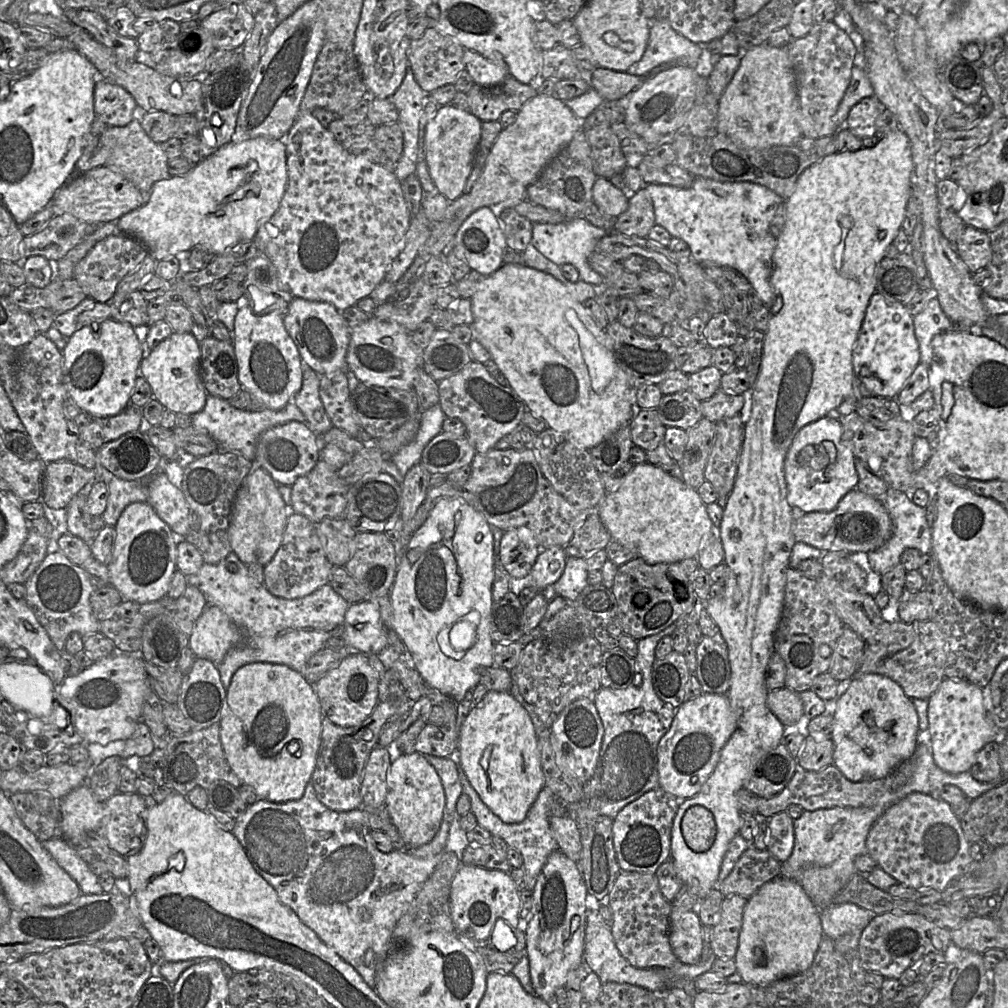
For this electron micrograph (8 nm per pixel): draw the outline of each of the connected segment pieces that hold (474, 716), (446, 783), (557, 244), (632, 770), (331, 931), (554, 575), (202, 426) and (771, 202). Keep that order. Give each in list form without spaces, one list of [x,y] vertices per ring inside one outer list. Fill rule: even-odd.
[[[488,691],[463,721],[458,749],[461,767],[481,800],[504,823],[521,823],[545,786],[537,735],[522,705],[508,692]]]
[[[432,755],[423,756],[435,768],[441,779],[446,797],[446,808],[443,819],[451,824],[456,812],[456,803],[463,794],[458,767],[450,757],[439,758]]]
[[[578,217],[557,224],[533,223],[531,243],[541,254],[556,265],[571,264],[575,266],[579,272],[579,280],[601,288],[604,278],[592,269],[589,264],[589,256],[597,251],[598,242],[607,234],[607,231],[594,226],[584,217]]]
[[[674,622],[663,631],[638,640],[638,654],[634,658],[636,673],[632,683],[626,689],[601,687],[593,702],[602,721],[604,735],[595,772],[583,786],[583,801],[599,815],[614,819],[626,805],[660,787],[657,746],[669,731],[676,709],[655,693],[652,665],[658,642],[665,636],[671,636],[676,629]]]
[[[311,781],[307,784],[303,797],[299,800],[284,803],[258,800],[248,806],[246,811],[235,819],[235,826],[231,832],[242,845],[255,871],[275,889],[281,903],[291,908],[304,925],[313,930],[328,947],[350,964],[370,988],[375,989],[377,974],[388,954],[392,951],[393,930],[399,919],[408,911],[421,887],[435,870],[440,862],[440,855],[430,858],[416,858],[404,850],[394,849],[390,853],[379,851],[372,840],[371,829],[362,807],[346,812],[337,812],[327,808],[317,798]]]
[[[552,546],[541,549],[530,571],[522,579],[510,579],[510,590],[519,595],[525,587],[536,587],[539,592],[550,590],[551,586],[562,576],[567,555],[563,547]]]
[[[209,394],[206,397],[204,408],[200,412],[191,415],[192,426],[198,431],[205,431],[210,435],[218,444],[218,451],[236,453],[249,461],[254,461],[257,441],[264,431],[290,421],[298,421],[305,422],[311,431],[321,437],[333,427],[329,417],[327,415],[323,416],[324,420],[321,423],[316,423],[314,420],[311,423],[307,422],[303,413],[292,401],[280,410],[265,408],[262,411],[246,411],[236,409],[227,400]]]
[[[695,177],[690,188],[648,183],[644,186],[651,196],[655,224],[664,227],[672,237],[684,240],[691,251],[691,258],[702,265],[716,264],[742,273],[757,292],[761,301],[769,308],[773,299],[771,274],[772,256],[777,239],[770,232],[770,223],[785,200],[772,190],[753,182],[720,182],[703,177]]]

